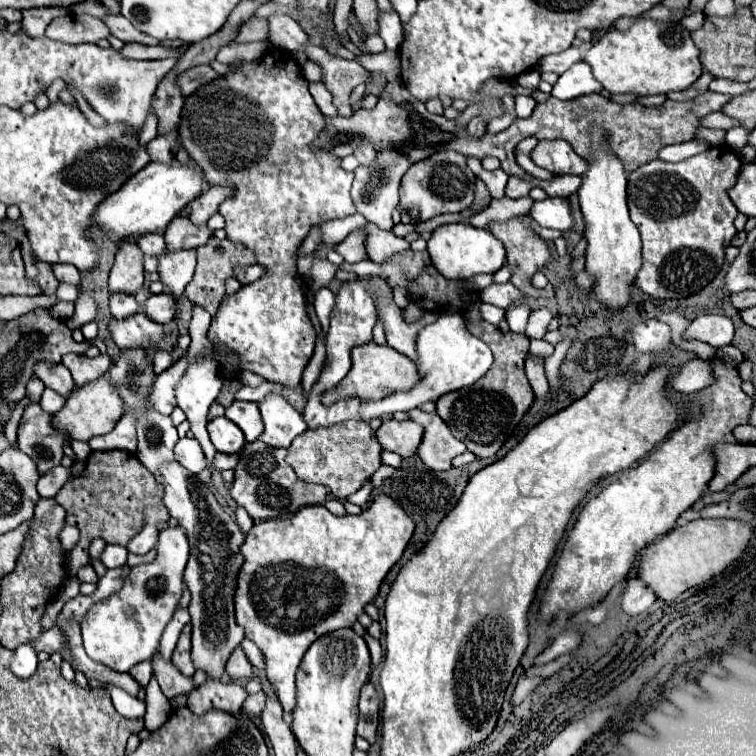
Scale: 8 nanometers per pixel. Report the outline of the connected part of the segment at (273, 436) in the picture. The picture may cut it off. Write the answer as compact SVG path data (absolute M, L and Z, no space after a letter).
M268 394L258 402L258 408L264 420L264 434L260 440L268 446L288 448L298 434L308 430L302 414L298 414L282 394Z

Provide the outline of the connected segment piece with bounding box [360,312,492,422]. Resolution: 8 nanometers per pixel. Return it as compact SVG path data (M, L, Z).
M442 312L436 322L424 326L416 336L416 352L418 352L416 366L420 370L422 380L412 390L400 390L382 400L362 400L360 404L362 420L370 422L372 418L388 418L394 412L410 412L428 400L436 402L446 392L472 386L492 366L490 348L466 330L460 312Z

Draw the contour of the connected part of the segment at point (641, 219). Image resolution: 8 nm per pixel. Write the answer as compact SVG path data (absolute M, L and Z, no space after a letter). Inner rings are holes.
M720 144L676 164L652 160L628 176L630 218L642 234L642 286L646 290L658 284L658 298L688 298L700 292L720 272L724 264L724 248L736 236L734 220L738 210L726 192L738 180L740 166L740 152Z

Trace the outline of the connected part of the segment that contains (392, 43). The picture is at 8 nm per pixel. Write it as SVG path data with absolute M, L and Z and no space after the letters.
M392 8L388 12L382 12L378 14L378 34L382 36L382 40L386 42L386 48L392 48L398 52L400 48L400 42L402 42L402 22L400 22L400 16L398 12Z

